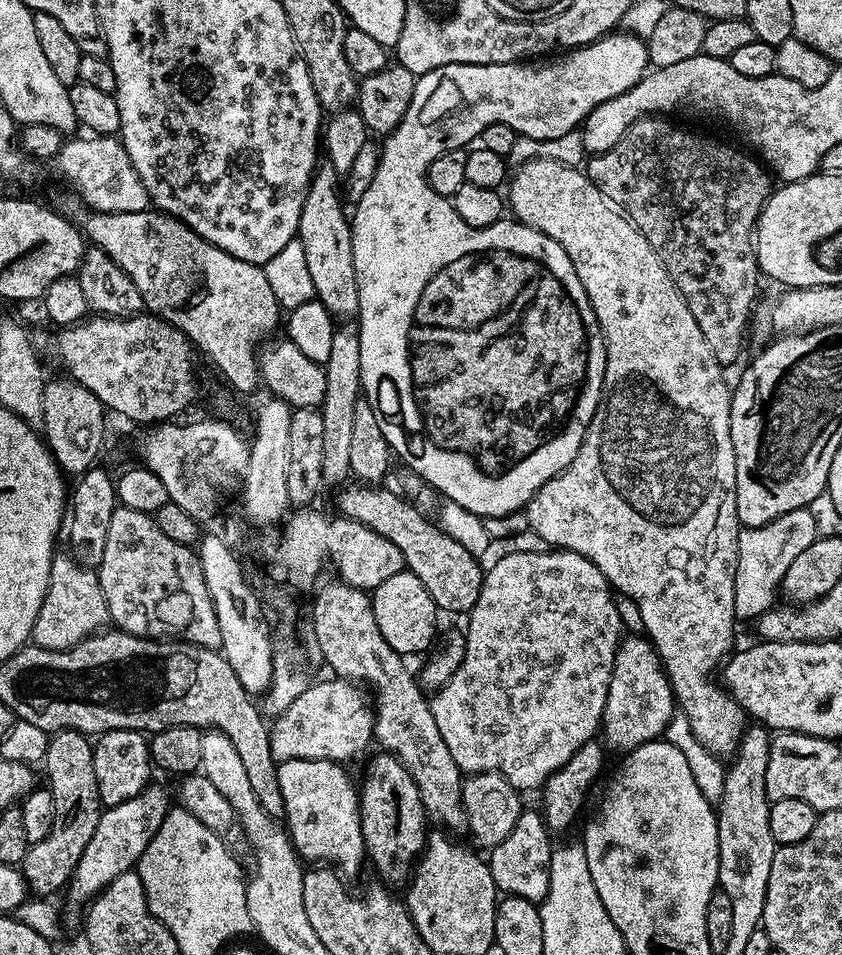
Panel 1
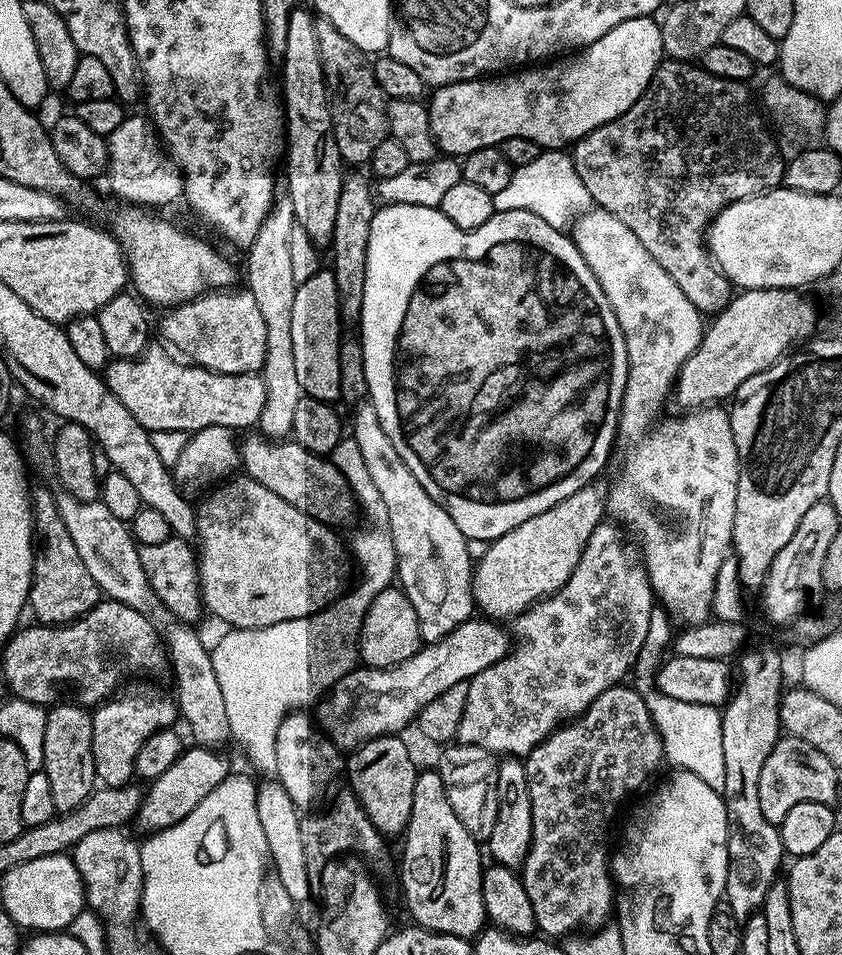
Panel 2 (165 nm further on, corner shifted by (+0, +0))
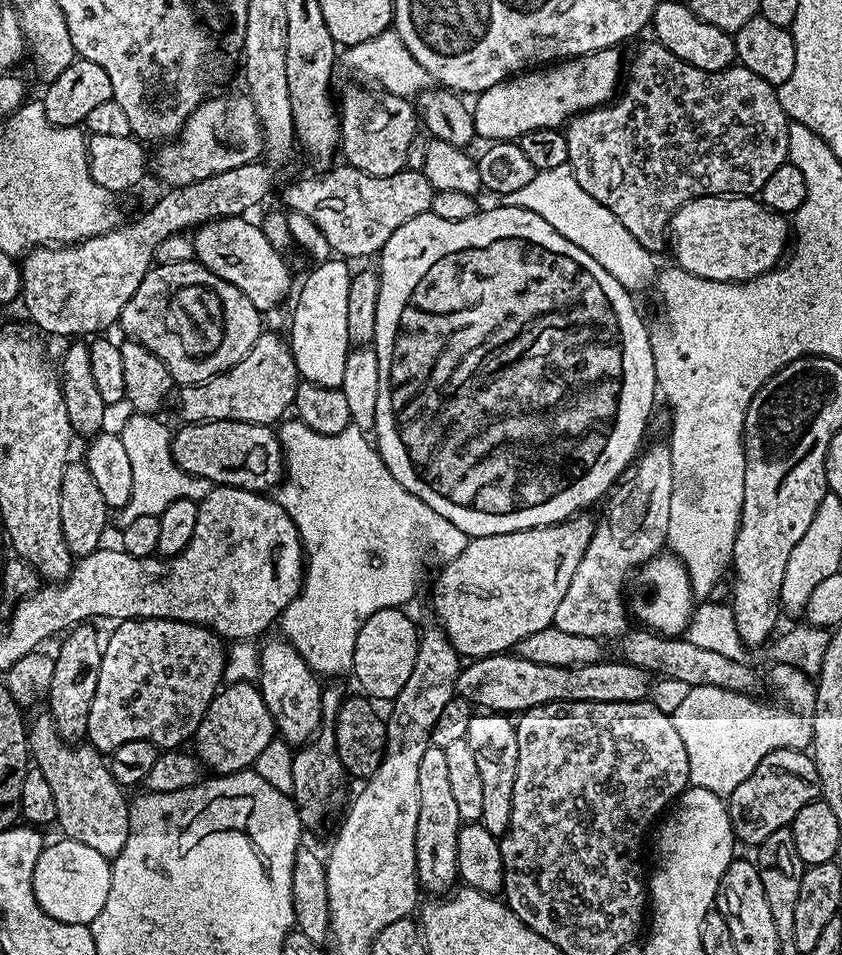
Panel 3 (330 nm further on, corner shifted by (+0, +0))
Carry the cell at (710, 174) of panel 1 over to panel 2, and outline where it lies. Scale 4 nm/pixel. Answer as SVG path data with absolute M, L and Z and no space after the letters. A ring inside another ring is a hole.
M661 59L656 66L656 72L652 75L652 81L648 83L647 90L641 94L638 102L634 102L634 106L630 106L630 110L626 110L618 118L590 130L590 134L586 134L581 140L576 141L570 152L574 166L578 170L578 178L582 178L582 186L586 186L593 205L614 214L614 218L618 218L618 222L626 222L626 226L630 226L630 230L634 230L634 234L638 234L638 242L642 242L642 246L646 246L646 250L650 250L654 262L658 262L658 266L662 266L662 270L666 270L666 274L670 274L670 278L674 278L678 290L682 290L682 294L686 294L686 298L690 298L690 302L694 302L694 306L702 314L715 314L722 311L732 301L734 295L734 286L721 274L708 252L706 233L709 224L726 206L751 196L761 196L763 192L781 187L784 182L785 157L780 157L780 148L776 145L771 130L764 125L764 120L760 117L761 109L754 96L754 101L752 101L748 87L747 83L738 80L718 78L707 72L704 67L697 66L687 60Z

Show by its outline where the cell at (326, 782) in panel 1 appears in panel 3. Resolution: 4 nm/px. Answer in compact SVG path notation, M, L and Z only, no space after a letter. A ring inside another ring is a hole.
M287 639L272 640L265 648L259 649L260 674L258 687L266 702L266 710L276 723L279 739L289 746L308 743L313 734L320 729L320 711L322 710L322 684L317 673L298 654Z

